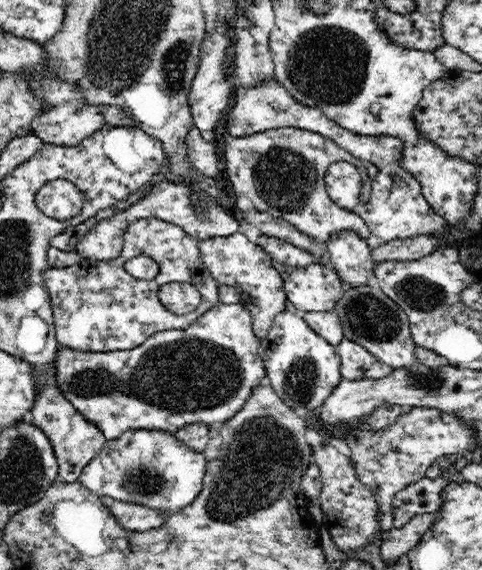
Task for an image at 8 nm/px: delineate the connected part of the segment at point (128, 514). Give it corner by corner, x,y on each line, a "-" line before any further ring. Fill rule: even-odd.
110,497
102,498
101,501
110,509
118,524
130,532
158,529
170,517
168,513
158,513
158,509
146,508
130,501
119,501

